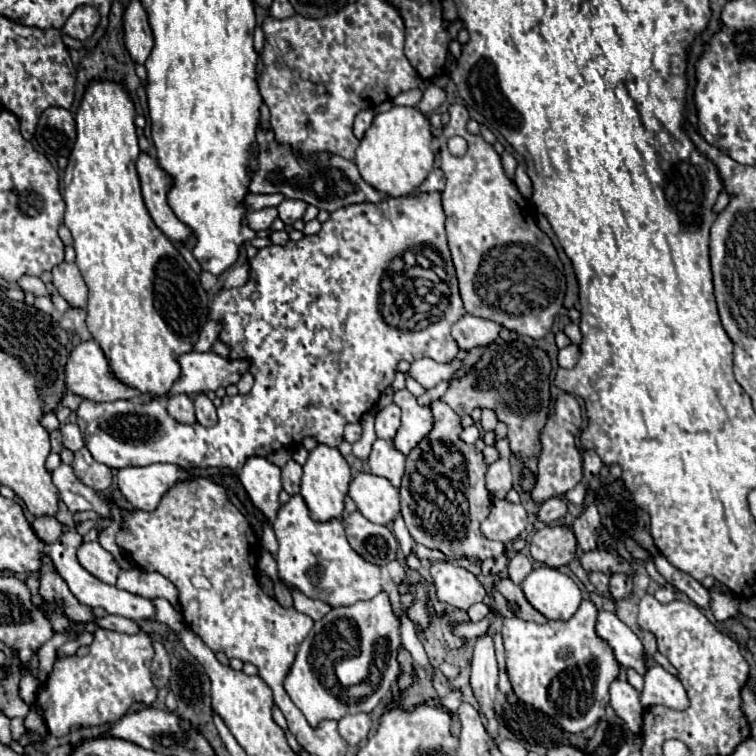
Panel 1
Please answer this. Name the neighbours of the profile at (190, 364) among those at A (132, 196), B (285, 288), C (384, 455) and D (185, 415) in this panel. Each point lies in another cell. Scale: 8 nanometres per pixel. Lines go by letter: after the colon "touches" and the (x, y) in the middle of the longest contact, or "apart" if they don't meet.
A: touches (180, 369)
B: touches (243, 357)
C: apart
D: touches (179, 393)

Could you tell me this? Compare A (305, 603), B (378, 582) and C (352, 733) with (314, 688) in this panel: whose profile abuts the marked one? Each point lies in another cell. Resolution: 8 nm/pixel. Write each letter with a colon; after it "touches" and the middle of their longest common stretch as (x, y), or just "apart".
A: touches (323, 615)
B: touches (372, 598)
C: touches (353, 713)

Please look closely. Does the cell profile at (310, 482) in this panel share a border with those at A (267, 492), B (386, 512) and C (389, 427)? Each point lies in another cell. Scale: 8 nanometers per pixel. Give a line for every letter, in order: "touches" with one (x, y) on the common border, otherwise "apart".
A: apart
B: touches (348, 486)
C: apart

